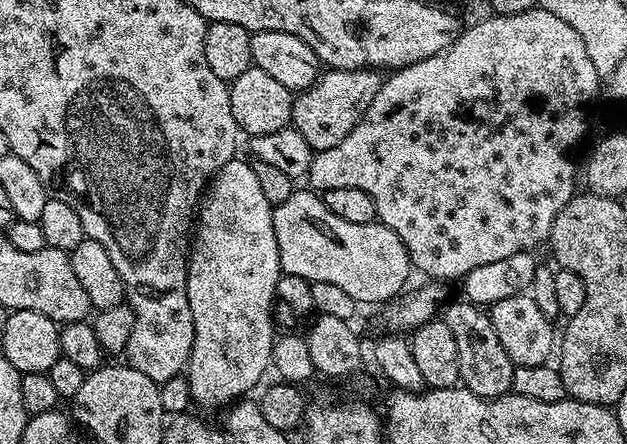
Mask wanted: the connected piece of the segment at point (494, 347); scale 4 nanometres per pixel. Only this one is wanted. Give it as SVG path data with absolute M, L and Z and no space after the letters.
M459 299L450 305L443 310L442 319L446 327L450 327L454 343L458 343L458 363L463 388L489 399L504 396L511 390L514 366L510 355L506 355L506 347L502 347L498 339L498 331L494 331L491 316L481 306L473 305L465 299Z

